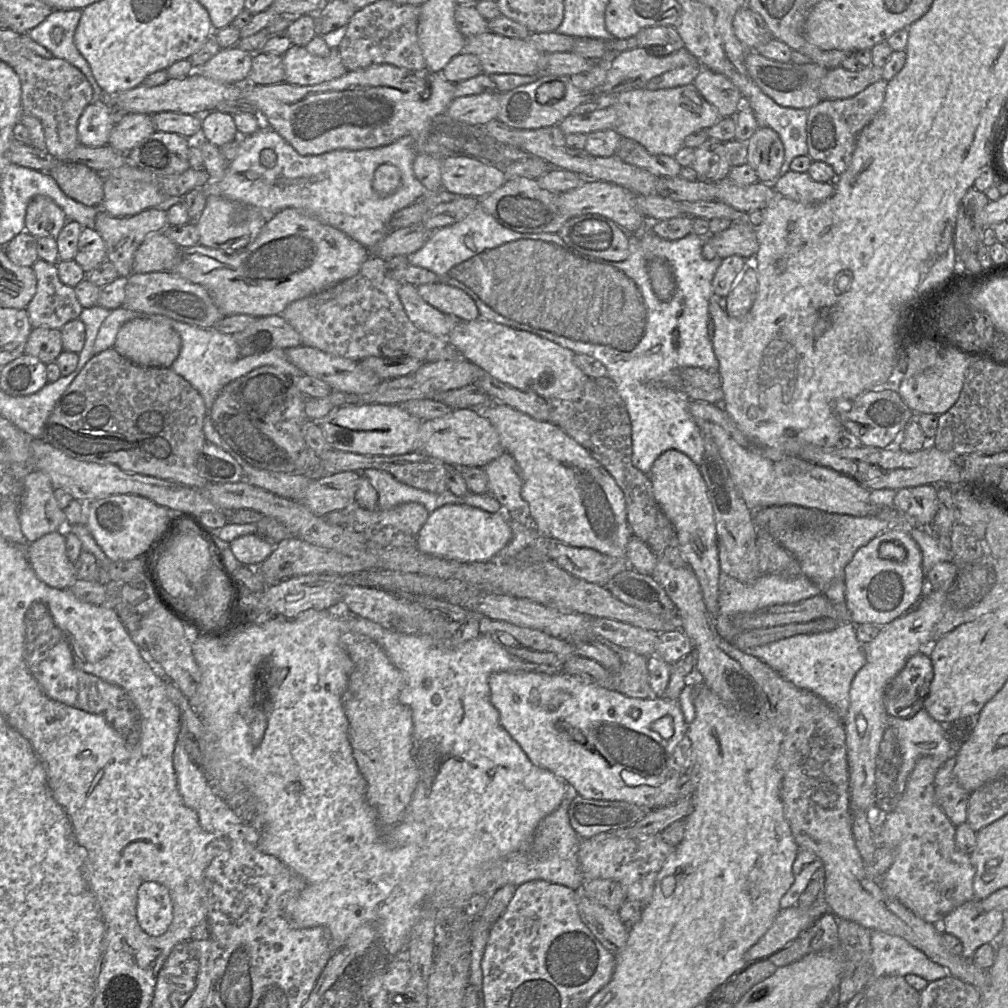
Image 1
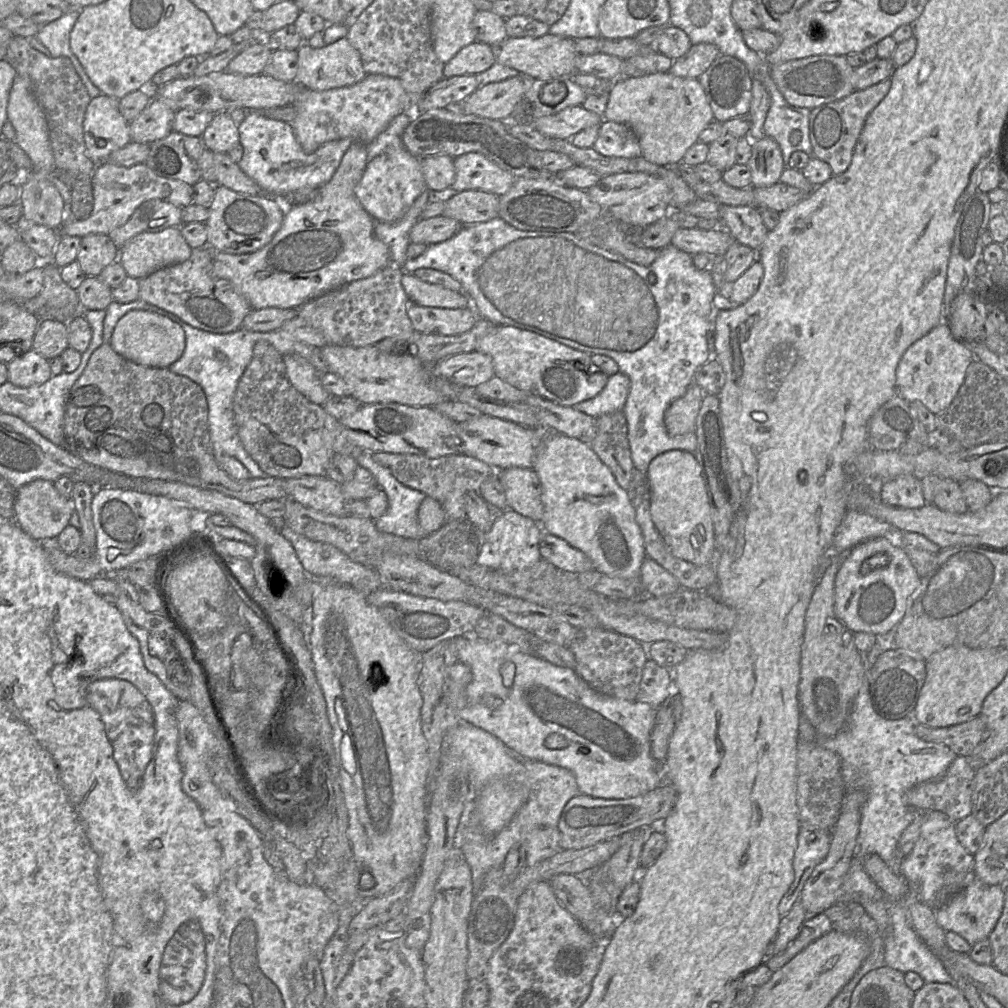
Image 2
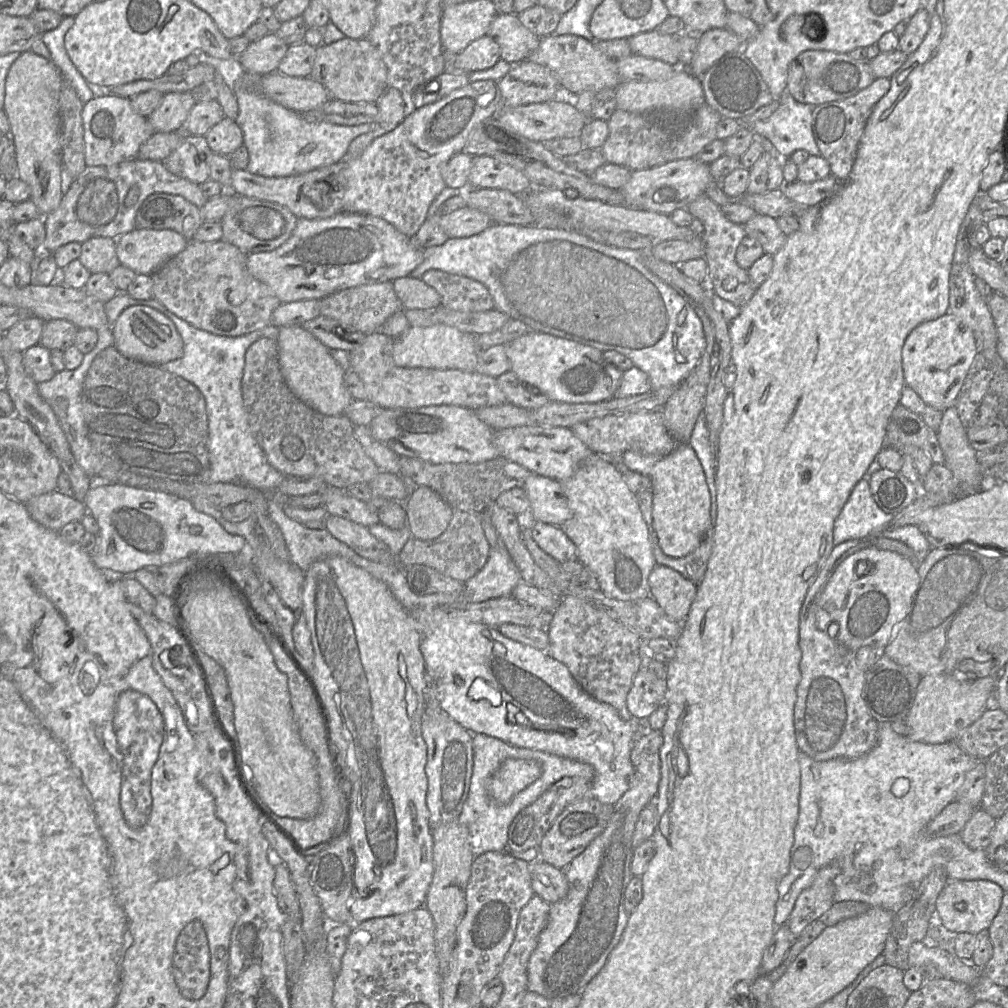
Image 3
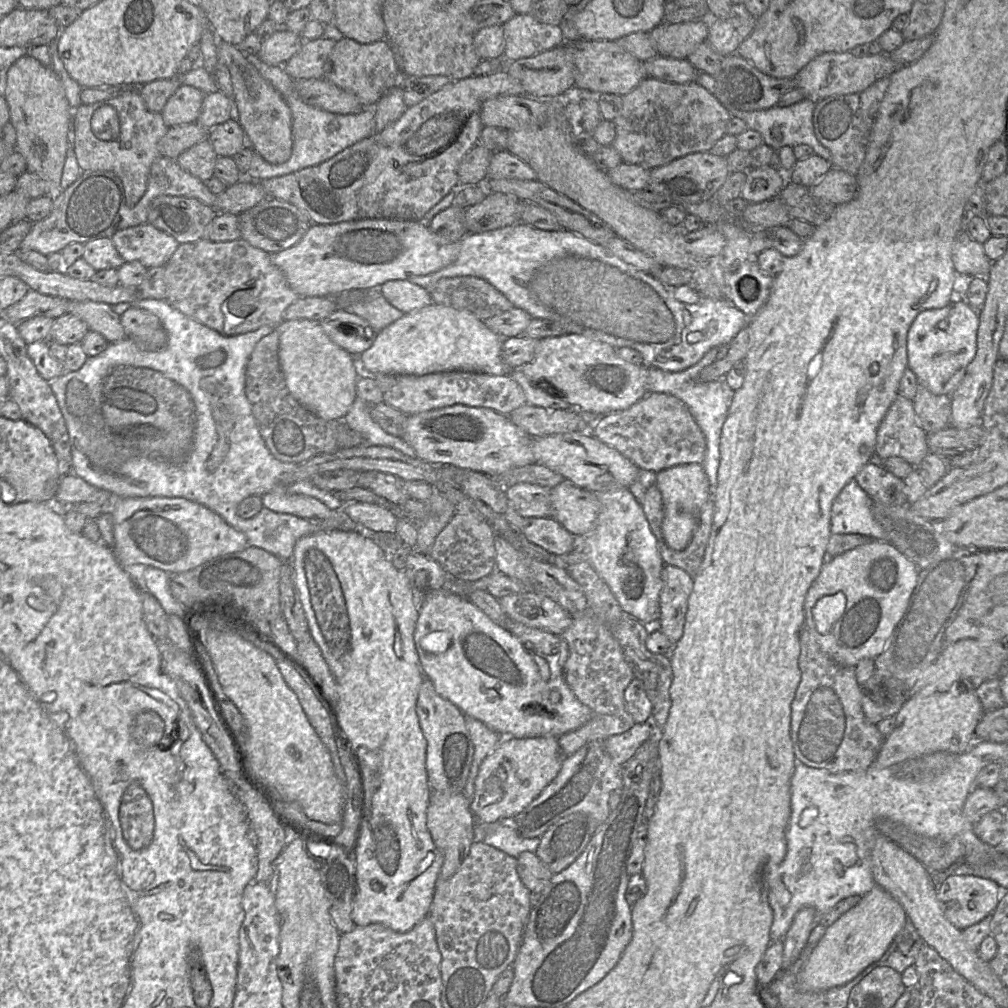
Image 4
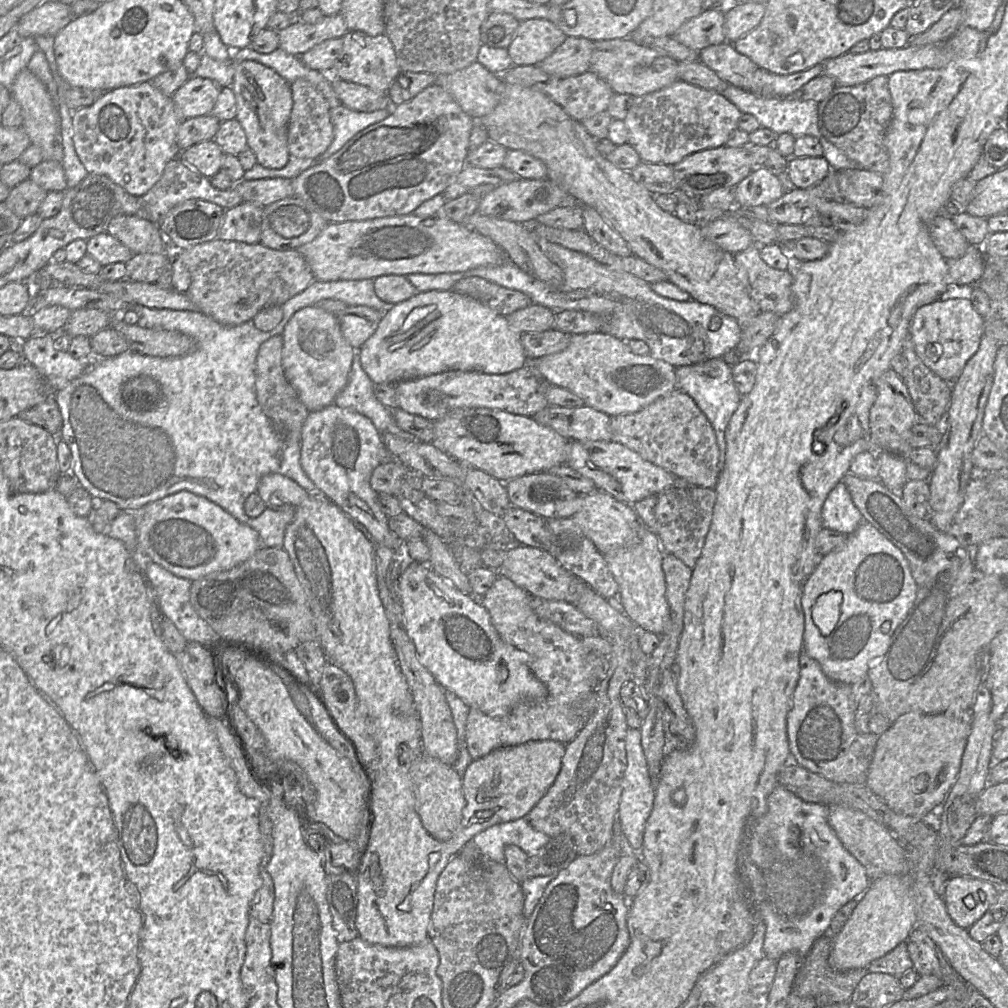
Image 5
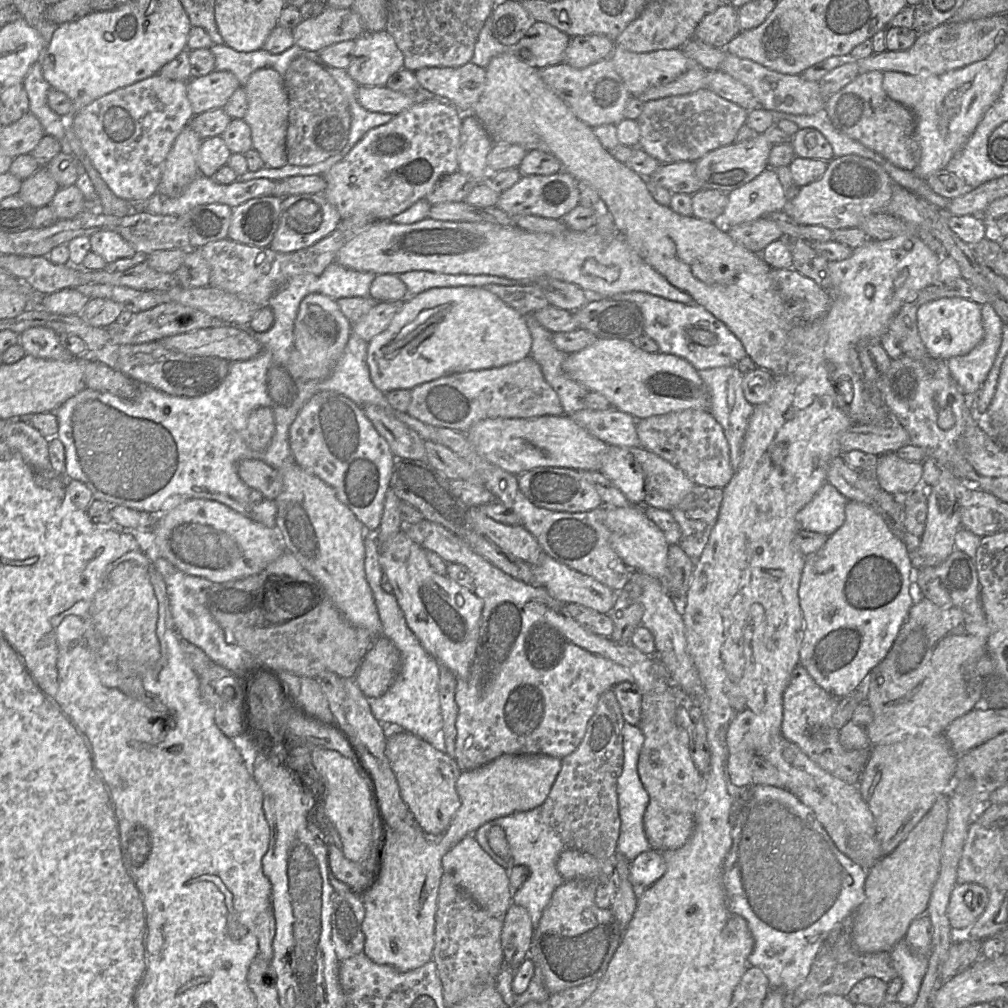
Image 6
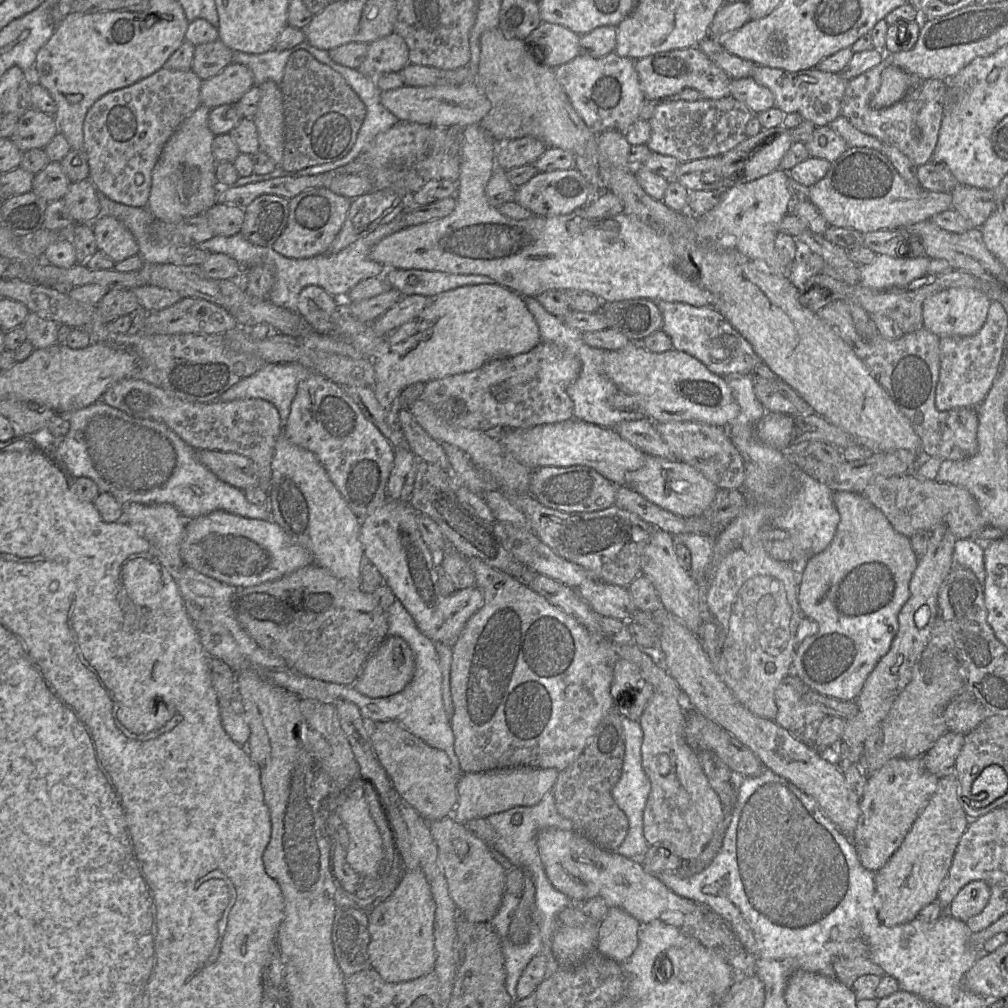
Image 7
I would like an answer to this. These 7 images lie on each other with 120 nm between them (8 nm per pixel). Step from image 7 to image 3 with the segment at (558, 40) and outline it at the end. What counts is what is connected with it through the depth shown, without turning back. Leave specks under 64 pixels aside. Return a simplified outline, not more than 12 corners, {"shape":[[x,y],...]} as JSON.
{"shape":[[498,13],[488,34],[516,64],[541,38],[515,13]]}

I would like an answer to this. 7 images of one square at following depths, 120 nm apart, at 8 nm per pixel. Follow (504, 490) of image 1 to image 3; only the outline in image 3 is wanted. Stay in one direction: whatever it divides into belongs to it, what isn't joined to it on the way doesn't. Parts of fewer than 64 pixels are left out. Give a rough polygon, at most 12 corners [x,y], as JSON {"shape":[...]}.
{"shape":[[533,473],[521,487],[535,522],[561,526],[572,511],[560,481]]}

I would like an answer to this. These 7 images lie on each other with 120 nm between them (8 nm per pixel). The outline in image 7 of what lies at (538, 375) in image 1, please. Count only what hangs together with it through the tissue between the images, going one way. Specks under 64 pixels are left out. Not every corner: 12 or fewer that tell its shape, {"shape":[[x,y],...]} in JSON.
{"shape":[[632,342],[604,368],[654,423],[725,428],[726,379],[683,351]]}

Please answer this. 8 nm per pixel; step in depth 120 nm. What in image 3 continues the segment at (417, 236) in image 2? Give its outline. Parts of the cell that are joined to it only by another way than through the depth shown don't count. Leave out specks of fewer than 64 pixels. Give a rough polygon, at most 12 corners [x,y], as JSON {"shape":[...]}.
{"shape":[[469,207],[440,214],[448,238],[470,237],[493,224]]}

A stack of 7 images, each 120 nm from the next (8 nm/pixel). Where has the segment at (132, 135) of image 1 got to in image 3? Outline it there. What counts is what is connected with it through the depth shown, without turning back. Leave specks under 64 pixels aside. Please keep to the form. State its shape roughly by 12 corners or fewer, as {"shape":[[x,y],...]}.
{"shape":[[167,93],[147,118],[155,132],[183,131],[196,100]]}

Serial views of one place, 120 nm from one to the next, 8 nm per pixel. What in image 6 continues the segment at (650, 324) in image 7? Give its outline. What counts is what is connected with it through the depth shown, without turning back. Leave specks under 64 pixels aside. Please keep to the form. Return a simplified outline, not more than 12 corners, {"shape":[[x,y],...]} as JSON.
{"shape":[[589,300],[574,314],[578,329],[633,341],[642,311],[631,301]]}

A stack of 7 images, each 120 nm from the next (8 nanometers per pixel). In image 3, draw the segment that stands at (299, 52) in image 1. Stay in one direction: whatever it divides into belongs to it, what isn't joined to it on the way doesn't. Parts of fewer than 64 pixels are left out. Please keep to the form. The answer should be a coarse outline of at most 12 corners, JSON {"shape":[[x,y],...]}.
{"shape":[[367,38],[317,47],[309,77],[331,99],[377,103],[387,68]]}

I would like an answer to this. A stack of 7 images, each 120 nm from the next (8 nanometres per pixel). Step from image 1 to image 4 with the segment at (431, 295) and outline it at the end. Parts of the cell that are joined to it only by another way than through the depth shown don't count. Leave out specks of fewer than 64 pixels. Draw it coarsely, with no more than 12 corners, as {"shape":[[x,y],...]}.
{"shape":[[405,280],[379,288],[403,313],[433,303],[425,288]]}

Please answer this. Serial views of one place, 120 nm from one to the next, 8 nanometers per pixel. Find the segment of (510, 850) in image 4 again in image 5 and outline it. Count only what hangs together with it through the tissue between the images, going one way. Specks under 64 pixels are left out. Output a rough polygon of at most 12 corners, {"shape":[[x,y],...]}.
{"shape":[[526,817],[499,823],[472,842],[490,859],[506,864],[511,844],[528,857],[551,837]]}

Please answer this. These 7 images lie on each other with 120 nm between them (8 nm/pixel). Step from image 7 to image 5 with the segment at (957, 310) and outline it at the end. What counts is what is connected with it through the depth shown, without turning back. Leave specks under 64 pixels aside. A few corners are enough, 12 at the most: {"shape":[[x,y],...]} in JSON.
{"shape":[[969,299],[916,310],[922,362],[952,383],[978,350],[984,318]]}

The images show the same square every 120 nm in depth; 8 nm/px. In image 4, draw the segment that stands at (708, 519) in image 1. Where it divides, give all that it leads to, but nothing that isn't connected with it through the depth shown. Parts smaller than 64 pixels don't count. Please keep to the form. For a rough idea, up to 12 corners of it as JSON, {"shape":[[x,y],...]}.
{"shape":[[701,464],[656,473],[662,533],[673,550],[690,543],[710,498]]}

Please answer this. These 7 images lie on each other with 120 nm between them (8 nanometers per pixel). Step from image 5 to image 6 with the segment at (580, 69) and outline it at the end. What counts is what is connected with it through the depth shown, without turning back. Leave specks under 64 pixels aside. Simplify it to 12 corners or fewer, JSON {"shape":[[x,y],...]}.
{"shape":[[572,37],[562,62],[585,68],[609,58],[613,39]]}

